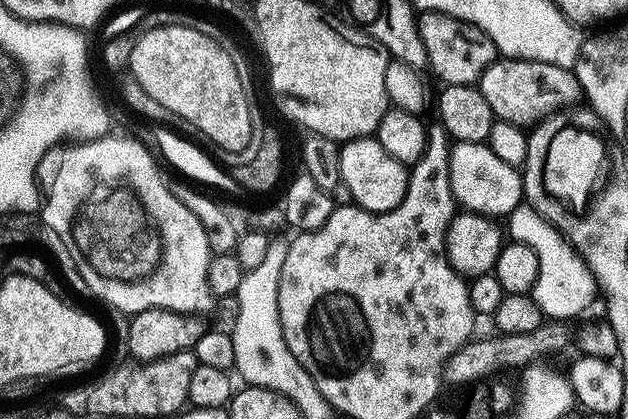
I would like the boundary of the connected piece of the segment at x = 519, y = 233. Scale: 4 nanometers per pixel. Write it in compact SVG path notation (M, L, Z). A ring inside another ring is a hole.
M527 202L517 205L514 212L507 217L509 232L518 244L526 244L539 258L539 274L535 278L535 286L531 293L533 300L541 307L542 317L553 322L569 322L572 316L585 312L593 304L593 299L599 296L597 280L593 271L585 265L569 241L562 236L559 229L551 226Z

